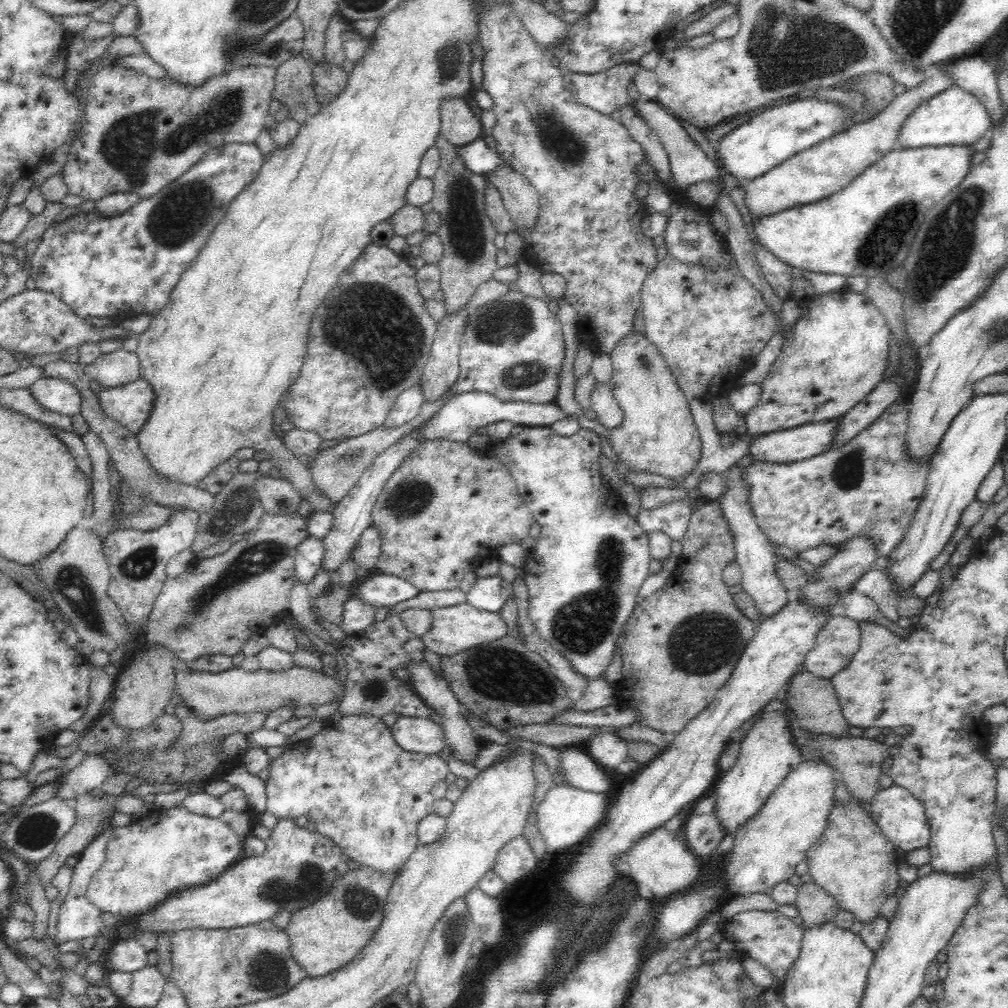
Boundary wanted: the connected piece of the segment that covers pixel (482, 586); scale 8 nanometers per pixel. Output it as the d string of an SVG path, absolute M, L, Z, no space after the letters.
M500 575L477 577L475 584L466 594L466 600L474 607L498 613L513 589Z

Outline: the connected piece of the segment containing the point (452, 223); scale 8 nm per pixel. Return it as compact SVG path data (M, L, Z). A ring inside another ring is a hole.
M440 133L434 144L440 155L440 166L431 178L433 184L433 215L441 218L437 234L443 243L443 257L437 263L441 273L440 287L446 316L456 314L466 307L474 292L482 284L492 281L498 269L498 250L494 239L497 234L488 221L484 204L485 190L488 186L483 174L474 174L465 168L457 157L456 147Z

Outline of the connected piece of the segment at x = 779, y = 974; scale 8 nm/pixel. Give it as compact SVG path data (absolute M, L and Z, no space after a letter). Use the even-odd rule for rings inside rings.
M751 910L739 912L727 919L721 926L720 932L741 957L753 959L768 970L773 975L773 984L769 989L776 989L778 993L781 993L782 984L788 972L794 966L794 962L799 960L804 935L801 926L796 925L792 919L781 915L776 910Z

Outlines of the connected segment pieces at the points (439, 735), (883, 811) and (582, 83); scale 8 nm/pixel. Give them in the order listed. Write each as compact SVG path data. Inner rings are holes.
M400 716L391 727L400 749L424 757L441 757L448 747L441 726L414 716Z
M896 784L878 790L871 804L872 815L882 834L902 851L926 848L930 842L931 827L927 820L924 805L908 789Z
M626 62L600 74L568 72L563 74L564 84L580 104L611 116L632 102L628 84L638 69L638 62Z

